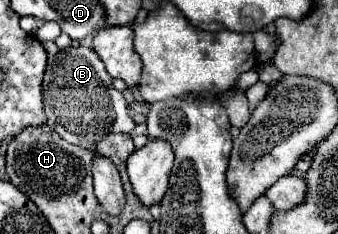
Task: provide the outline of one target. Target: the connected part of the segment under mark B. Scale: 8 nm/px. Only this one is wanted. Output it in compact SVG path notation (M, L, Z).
M43 42L47 52L47 70L43 78L43 104L47 124L53 126L63 140L91 148L109 132L133 132L135 122L127 114L127 100L111 88L111 78L101 58L85 46L59 48L55 42Z

